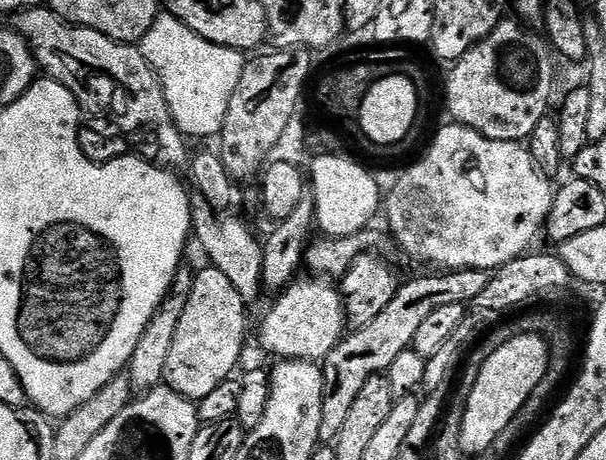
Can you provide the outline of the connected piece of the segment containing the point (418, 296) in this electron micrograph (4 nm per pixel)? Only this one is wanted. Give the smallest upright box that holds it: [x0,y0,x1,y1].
[319,269,490,442]

